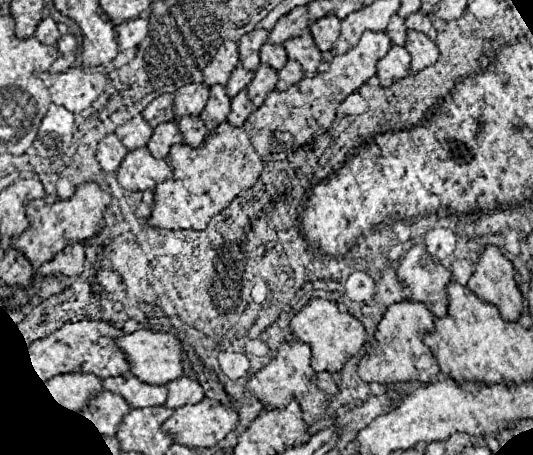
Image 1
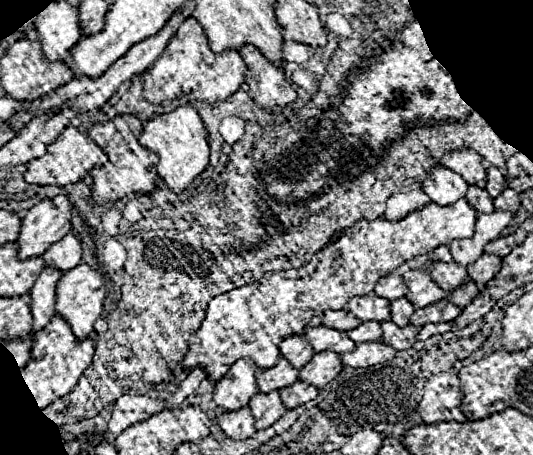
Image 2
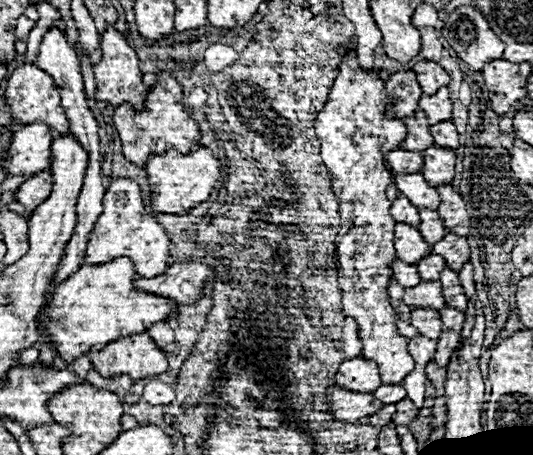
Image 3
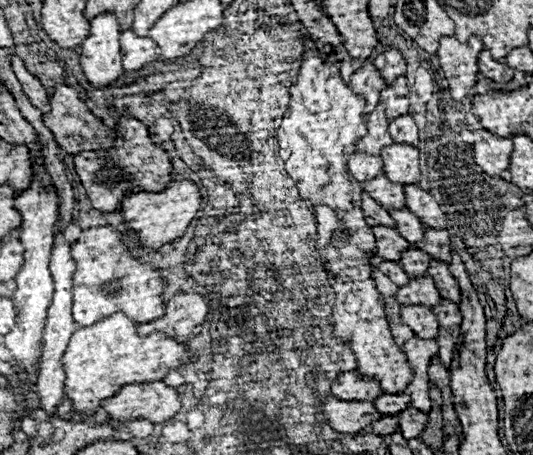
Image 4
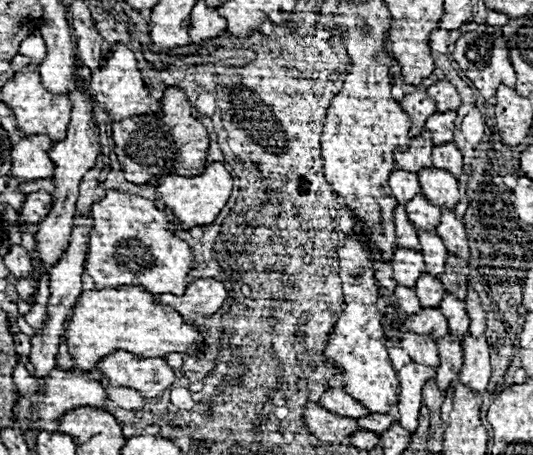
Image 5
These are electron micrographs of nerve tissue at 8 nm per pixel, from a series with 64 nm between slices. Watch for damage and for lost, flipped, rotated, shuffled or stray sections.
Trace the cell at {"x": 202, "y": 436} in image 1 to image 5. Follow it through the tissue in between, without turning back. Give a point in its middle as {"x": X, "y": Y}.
{"x": 170, "y": 24}

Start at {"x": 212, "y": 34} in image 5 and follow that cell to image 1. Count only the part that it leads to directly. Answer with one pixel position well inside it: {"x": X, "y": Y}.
{"x": 184, "y": 389}

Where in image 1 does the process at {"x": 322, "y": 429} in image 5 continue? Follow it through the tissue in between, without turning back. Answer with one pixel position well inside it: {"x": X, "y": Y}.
{"x": 425, "y": 52}

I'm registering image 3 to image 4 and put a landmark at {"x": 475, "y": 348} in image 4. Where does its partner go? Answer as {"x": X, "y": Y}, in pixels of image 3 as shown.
{"x": 471, "y": 346}

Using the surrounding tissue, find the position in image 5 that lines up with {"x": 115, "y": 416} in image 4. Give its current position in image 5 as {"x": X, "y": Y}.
{"x": 103, "y": 382}

